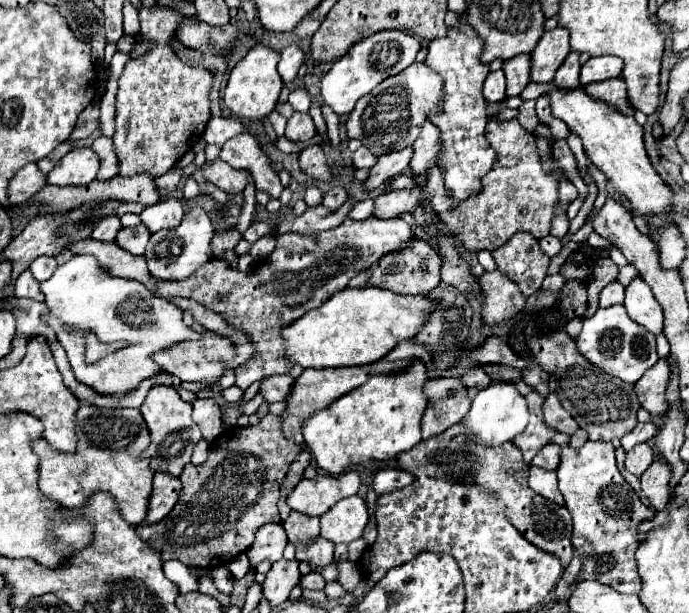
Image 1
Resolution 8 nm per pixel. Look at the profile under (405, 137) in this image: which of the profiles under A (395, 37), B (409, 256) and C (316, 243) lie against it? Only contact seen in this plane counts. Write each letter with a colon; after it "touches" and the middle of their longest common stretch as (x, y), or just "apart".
A: touches (381, 82)
B: apart
C: apart

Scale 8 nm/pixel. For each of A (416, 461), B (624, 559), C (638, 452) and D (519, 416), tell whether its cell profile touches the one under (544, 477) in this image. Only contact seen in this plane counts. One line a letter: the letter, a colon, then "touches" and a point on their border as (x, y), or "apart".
A: touches (537, 492)
B: touches (558, 488)
C: apart
D: apart

